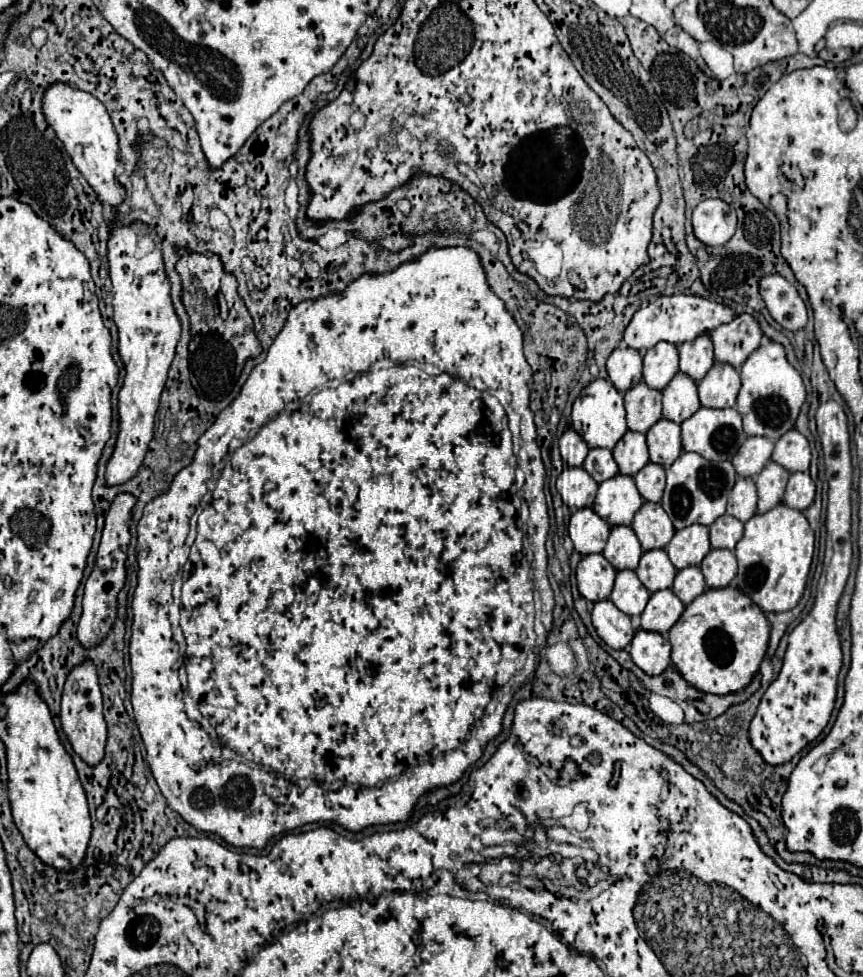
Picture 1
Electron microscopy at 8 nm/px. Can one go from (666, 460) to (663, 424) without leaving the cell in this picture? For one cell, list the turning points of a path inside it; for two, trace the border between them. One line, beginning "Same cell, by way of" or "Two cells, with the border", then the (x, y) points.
Same cell, by way of (674, 442)

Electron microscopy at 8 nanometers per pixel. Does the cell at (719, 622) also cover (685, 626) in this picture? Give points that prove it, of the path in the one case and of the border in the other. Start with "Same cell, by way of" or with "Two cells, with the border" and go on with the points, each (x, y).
Same cell, by way of (701, 626)

